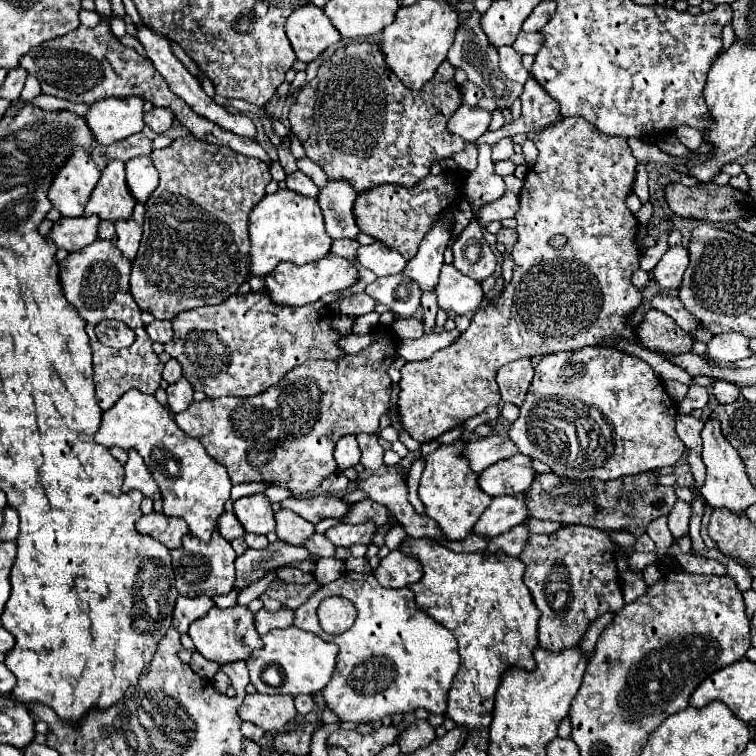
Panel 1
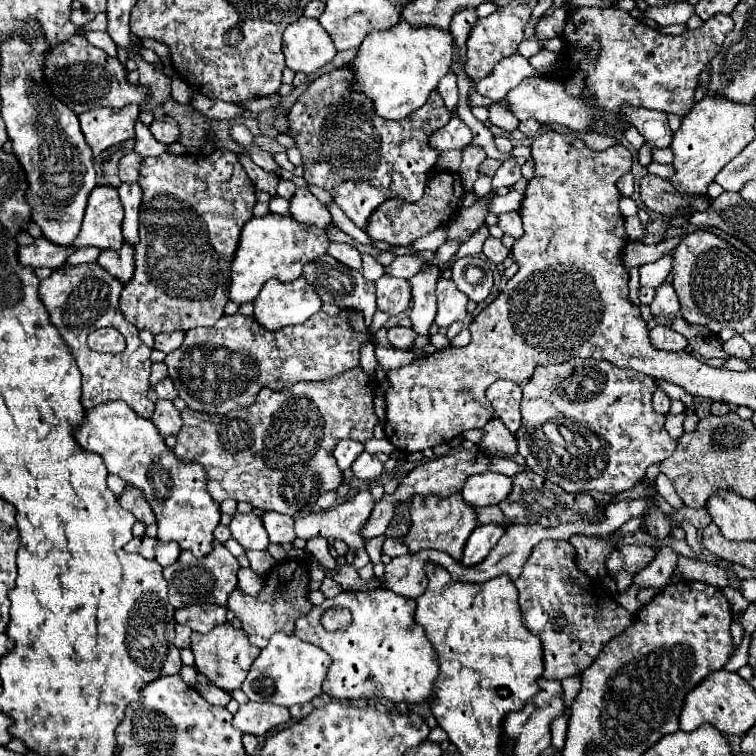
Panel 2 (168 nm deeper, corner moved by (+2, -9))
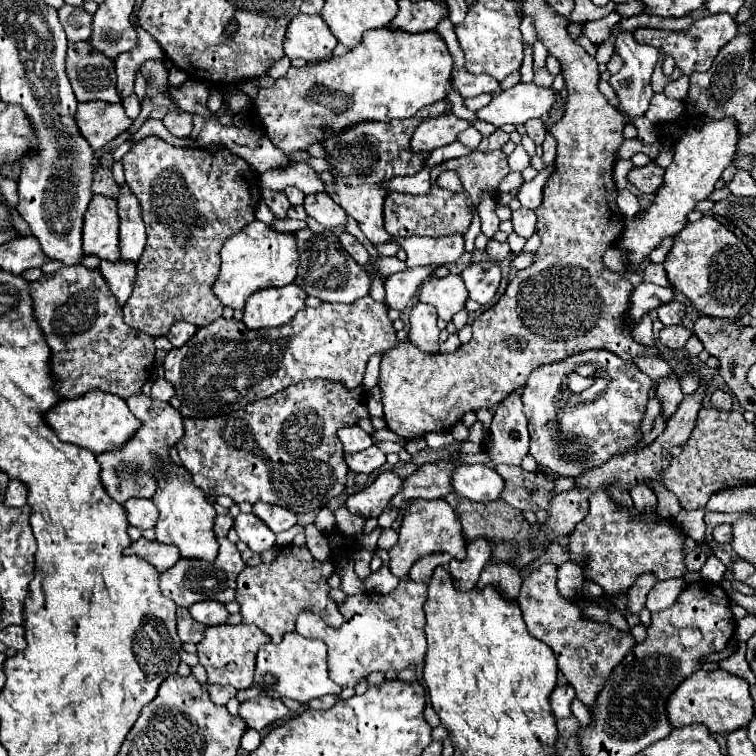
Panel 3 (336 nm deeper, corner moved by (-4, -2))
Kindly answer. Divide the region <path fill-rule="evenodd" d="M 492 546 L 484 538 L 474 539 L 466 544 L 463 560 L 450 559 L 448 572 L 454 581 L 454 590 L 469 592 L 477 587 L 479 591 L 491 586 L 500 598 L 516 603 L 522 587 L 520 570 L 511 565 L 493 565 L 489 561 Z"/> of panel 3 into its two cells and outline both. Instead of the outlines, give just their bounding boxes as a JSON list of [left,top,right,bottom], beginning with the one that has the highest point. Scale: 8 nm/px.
[[448,538,492,592],[477,561,522,603]]

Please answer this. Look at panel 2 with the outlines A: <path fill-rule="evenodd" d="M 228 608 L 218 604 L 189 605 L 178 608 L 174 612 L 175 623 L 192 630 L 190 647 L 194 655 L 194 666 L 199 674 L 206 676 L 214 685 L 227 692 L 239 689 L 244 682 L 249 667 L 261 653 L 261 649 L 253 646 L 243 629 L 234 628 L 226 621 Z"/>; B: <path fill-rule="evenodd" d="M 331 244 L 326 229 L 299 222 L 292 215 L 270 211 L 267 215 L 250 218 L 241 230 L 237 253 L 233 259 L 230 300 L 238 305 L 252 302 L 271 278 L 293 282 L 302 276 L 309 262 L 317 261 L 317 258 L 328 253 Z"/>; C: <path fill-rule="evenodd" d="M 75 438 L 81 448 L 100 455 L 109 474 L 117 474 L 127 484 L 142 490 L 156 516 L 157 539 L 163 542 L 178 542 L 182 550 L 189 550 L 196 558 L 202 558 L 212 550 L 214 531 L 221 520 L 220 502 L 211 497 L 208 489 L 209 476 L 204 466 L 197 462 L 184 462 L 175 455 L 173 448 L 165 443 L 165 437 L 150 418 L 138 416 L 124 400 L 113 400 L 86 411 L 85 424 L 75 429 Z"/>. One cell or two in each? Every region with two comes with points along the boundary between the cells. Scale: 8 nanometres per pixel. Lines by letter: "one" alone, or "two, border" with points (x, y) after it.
A: two, border (225, 620), (204, 633), (192, 631)
B: one
C: one

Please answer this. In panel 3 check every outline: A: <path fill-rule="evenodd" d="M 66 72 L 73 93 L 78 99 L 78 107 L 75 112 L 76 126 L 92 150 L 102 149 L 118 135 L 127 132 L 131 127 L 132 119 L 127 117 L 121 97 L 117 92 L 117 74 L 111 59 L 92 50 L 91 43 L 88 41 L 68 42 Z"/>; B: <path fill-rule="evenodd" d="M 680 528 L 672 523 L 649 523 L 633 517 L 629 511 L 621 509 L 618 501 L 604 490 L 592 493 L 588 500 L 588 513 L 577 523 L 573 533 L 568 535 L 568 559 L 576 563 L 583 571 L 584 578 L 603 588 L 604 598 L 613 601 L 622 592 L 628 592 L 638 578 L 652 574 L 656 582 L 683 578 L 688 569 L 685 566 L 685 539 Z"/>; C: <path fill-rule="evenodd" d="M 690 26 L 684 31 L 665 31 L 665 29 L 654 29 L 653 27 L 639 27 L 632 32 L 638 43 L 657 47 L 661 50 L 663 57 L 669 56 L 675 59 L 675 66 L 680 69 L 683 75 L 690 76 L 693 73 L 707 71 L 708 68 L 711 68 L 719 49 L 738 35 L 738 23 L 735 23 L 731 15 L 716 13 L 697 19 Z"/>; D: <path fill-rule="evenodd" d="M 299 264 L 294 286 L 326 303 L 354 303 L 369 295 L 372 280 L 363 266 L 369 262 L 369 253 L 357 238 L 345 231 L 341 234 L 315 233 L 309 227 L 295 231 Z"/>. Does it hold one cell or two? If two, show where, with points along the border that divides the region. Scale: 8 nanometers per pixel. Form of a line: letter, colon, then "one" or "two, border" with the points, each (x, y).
A: two, border (78, 102), (93, 99), (120, 102)
B: one
C: one
D: two, border (338, 236), (341, 246), (362, 266)

